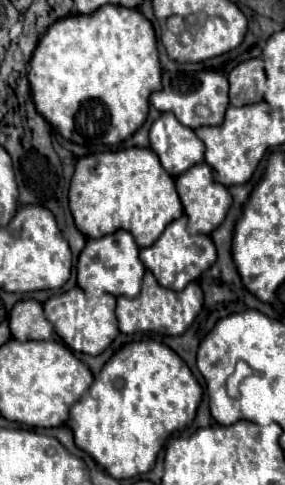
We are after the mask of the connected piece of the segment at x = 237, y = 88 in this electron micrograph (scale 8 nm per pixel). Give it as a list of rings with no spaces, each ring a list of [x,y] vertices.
[[[249,59],[239,63],[229,73],[229,99],[231,105],[249,105],[263,99],[265,71],[261,59]]]

